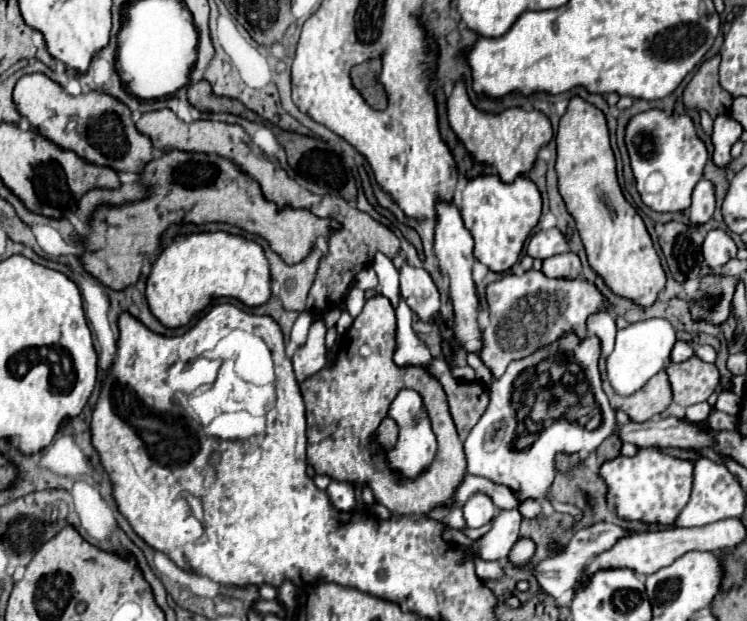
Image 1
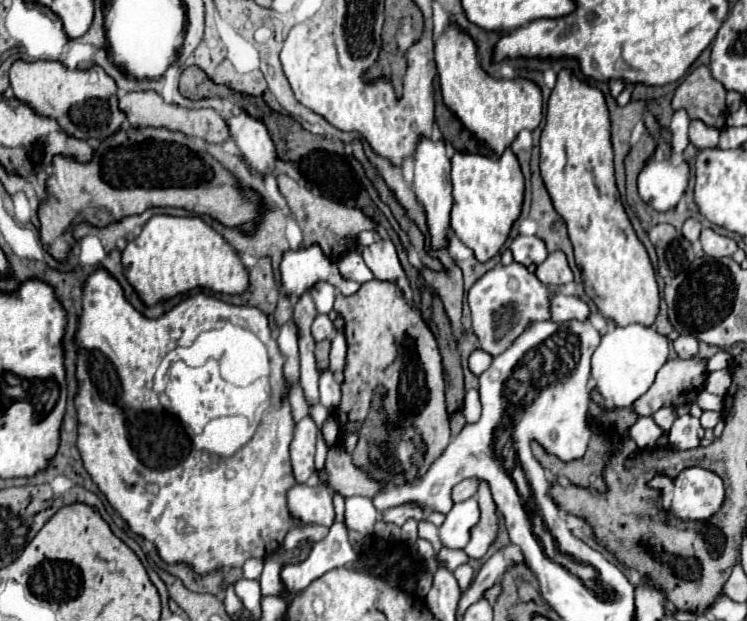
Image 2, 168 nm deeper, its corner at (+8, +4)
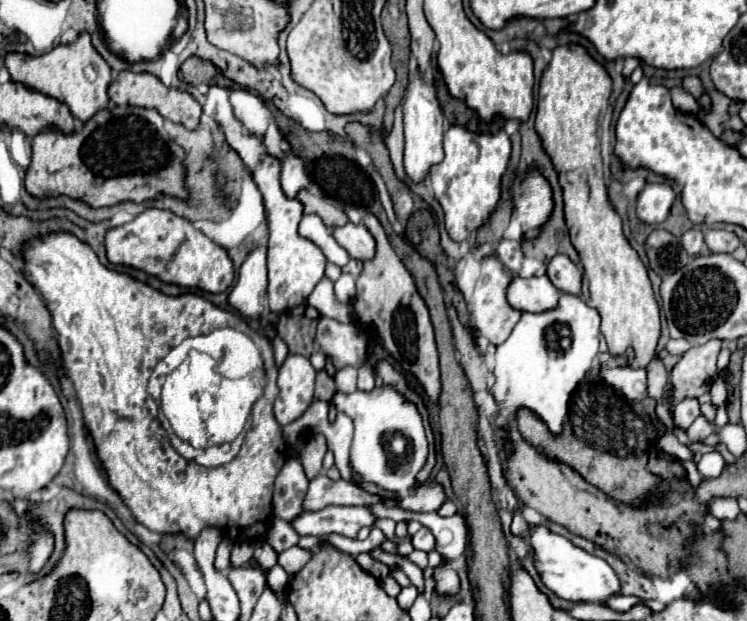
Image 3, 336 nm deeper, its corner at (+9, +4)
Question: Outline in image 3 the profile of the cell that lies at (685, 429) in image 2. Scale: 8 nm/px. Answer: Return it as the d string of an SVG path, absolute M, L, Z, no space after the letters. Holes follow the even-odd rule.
M685 398L685 402L679 402L673 410L673 424L677 430L681 432L687 432L689 424L693 424L693 420L699 416L699 402L697 400L691 400L691 398Z

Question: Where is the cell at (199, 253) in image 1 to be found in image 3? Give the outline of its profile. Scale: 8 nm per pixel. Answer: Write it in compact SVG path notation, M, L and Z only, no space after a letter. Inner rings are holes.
M147 208L131 222L117 226L105 236L107 258L113 264L143 270L167 284L183 288L201 288L213 294L225 292L235 280L233 262L221 246L197 230L189 220L159 208Z

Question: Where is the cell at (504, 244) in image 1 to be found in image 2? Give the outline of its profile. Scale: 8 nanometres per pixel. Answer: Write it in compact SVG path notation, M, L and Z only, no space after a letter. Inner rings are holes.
M510 148L502 156L482 156L454 152L452 156L452 210L450 228L454 234L474 250L480 262L498 254L506 242L512 224L516 222L524 200L524 176L520 164Z

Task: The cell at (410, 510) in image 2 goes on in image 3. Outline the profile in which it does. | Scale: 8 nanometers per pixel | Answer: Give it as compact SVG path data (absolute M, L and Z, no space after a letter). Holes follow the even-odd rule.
M327 506L317 512L305 512L297 522L291 522L291 526L301 536L319 536L337 532L347 538L357 538L357 532L363 526L373 526L377 516L369 508L361 506Z

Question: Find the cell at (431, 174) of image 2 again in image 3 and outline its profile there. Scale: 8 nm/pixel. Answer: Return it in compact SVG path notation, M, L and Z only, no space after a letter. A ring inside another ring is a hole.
M417 70L413 72L413 78L405 92L403 112L405 112L405 172L409 180L413 180L415 184L421 184L429 176L431 168L443 158L441 146L443 146L443 134L445 134L445 116L439 108L435 86L427 84Z

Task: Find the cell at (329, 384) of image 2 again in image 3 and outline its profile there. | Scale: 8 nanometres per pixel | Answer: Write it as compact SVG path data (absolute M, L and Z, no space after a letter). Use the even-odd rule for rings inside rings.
M375 388L371 394L360 390L345 394L337 390L331 404L355 420L351 444L353 470L385 492L405 496L415 486L415 476L427 458L427 438L417 408L391 388Z

